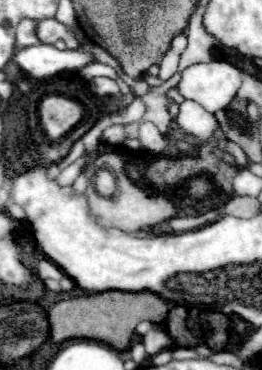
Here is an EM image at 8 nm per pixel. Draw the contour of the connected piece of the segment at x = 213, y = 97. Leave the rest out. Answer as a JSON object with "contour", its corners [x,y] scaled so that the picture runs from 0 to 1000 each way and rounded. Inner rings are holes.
{"contour":[[[809,162],[710,184],[672,238],[702,265],[756,276],[817,308],[885,276],[924,227],[924,205],[931,195],[908,178],[863,162]]]}

